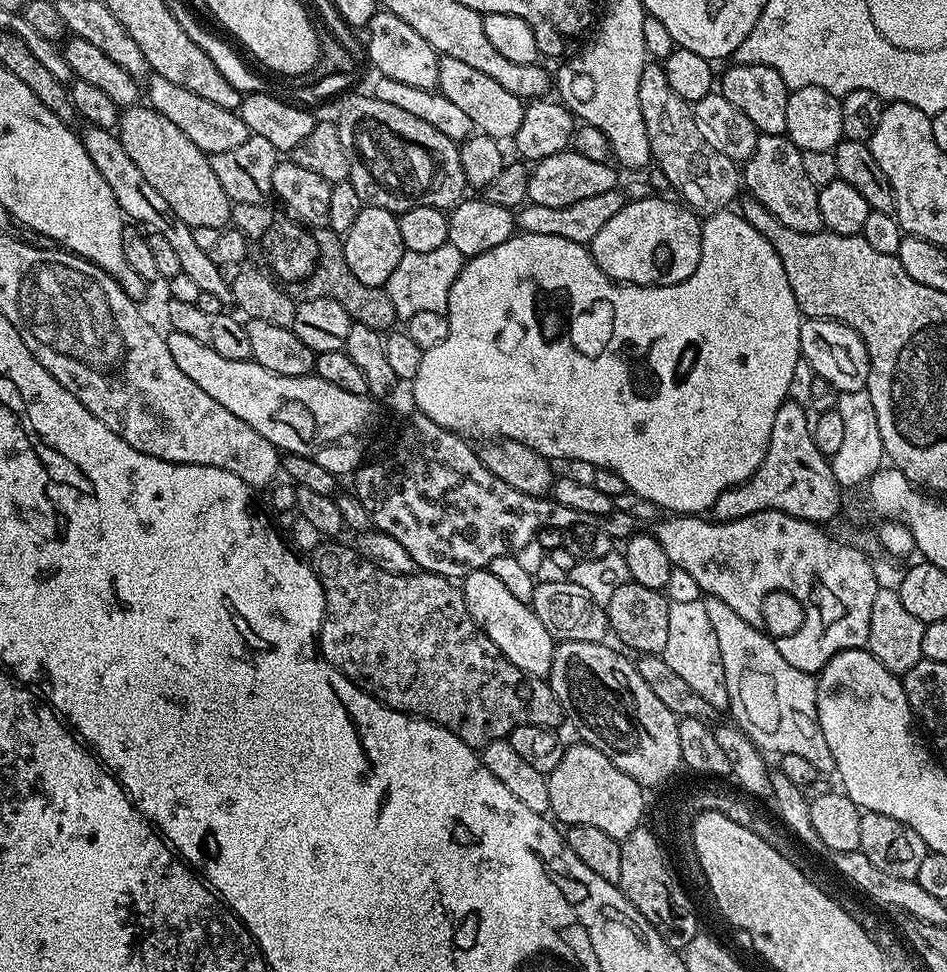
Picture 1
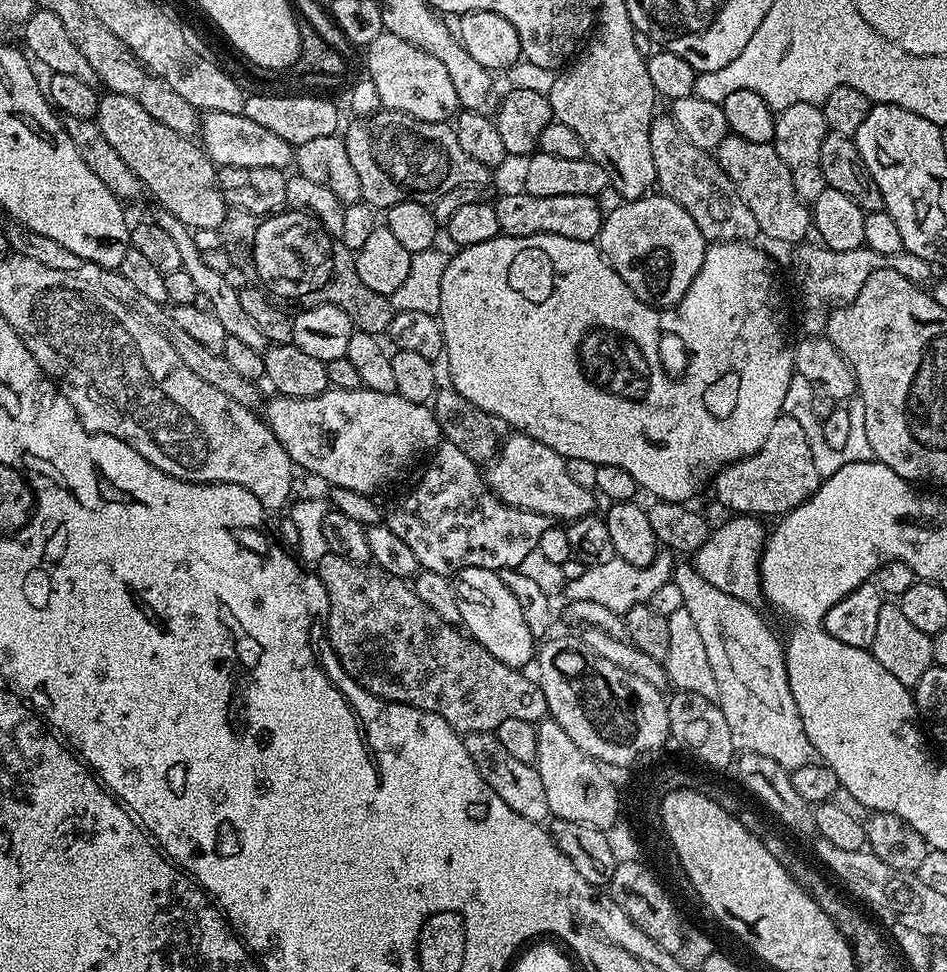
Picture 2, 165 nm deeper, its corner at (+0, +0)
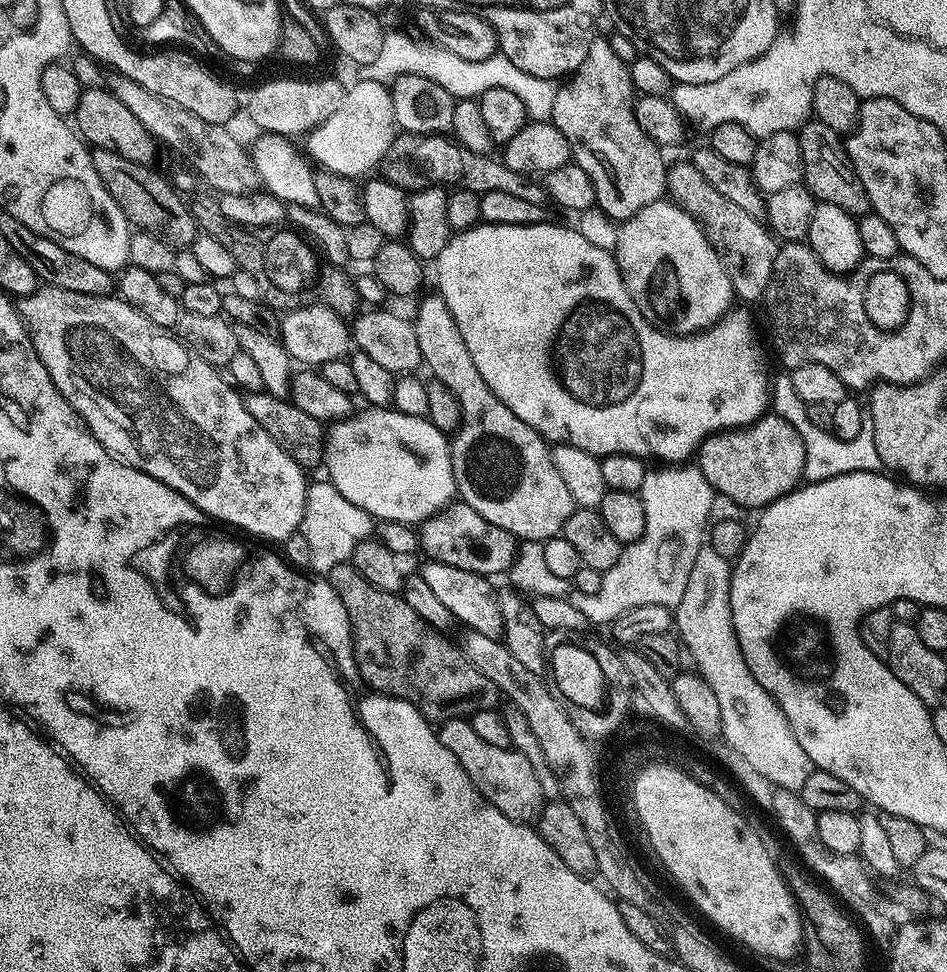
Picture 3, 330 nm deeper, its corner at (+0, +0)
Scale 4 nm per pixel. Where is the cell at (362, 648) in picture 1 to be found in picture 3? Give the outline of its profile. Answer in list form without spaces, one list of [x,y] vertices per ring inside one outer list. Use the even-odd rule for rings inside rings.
[[[351,563],[334,566],[326,578],[338,590],[338,598],[342,598],[342,606],[346,606],[346,614],[352,627],[352,653],[356,659],[356,668],[360,679],[371,691],[381,692],[383,696],[392,696],[396,700],[408,700],[430,722],[459,720],[470,718],[476,712],[487,708],[496,708],[501,703],[500,691],[481,672],[464,657],[455,643],[447,640],[445,633],[439,628],[430,626],[414,609],[404,601],[403,595],[386,590],[378,590],[362,574],[358,574]]]

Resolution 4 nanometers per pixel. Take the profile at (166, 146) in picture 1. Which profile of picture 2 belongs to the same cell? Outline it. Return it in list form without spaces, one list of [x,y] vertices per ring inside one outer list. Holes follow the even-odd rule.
[[[117,92],[101,95],[94,119],[102,130],[102,138],[106,138],[106,142],[110,142],[110,146],[117,152],[118,158],[122,158],[122,162],[126,162],[126,166],[134,170],[147,195],[149,192],[161,204],[159,207],[163,211],[169,212],[190,229],[219,229],[226,205],[216,181],[217,165],[212,163],[203,147],[193,137],[178,134],[178,130],[170,130],[170,126],[162,126],[162,122],[150,118],[150,114],[146,114],[146,110],[142,110],[142,106],[134,102],[134,98],[126,98]]]

